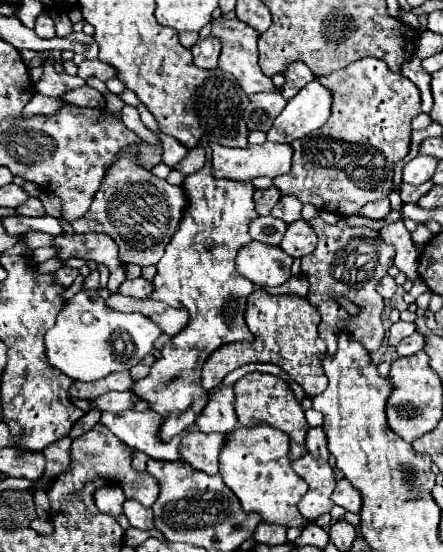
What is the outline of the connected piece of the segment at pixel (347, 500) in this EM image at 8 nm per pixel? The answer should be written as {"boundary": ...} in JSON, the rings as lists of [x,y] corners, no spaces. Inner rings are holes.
{"boundary":[[[347,479],[337,481],[337,487],[335,487],[331,499],[335,505],[341,505],[345,511],[359,513],[359,509],[361,509],[361,493],[357,489],[353,489]]]}

